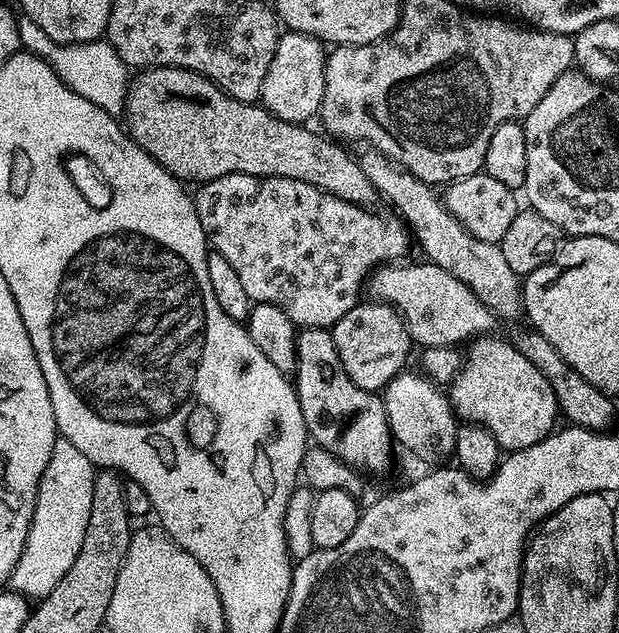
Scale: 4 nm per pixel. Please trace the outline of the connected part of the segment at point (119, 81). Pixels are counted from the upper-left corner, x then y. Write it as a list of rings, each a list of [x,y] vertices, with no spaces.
[[[18,17],[17,27],[22,47],[28,53],[44,58],[67,88],[71,88],[79,96],[83,96],[83,100],[91,100],[91,104],[103,108],[108,114],[117,116],[124,111],[125,96],[129,89],[131,74],[123,59],[119,57],[115,48],[108,41],[98,40],[60,46],[57,42],[52,42],[47,36],[47,32],[43,32],[43,28],[39,28],[39,24],[35,24],[27,17]]]

